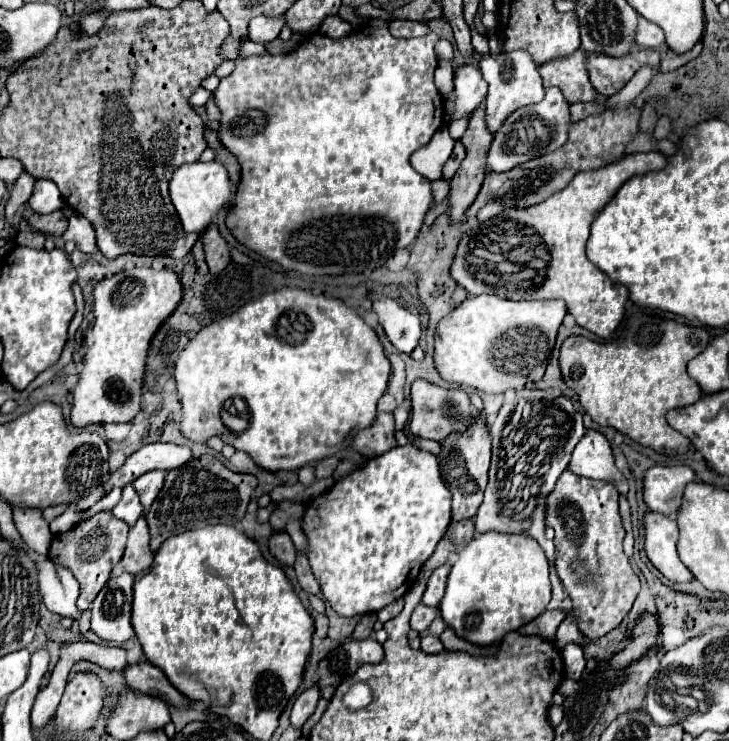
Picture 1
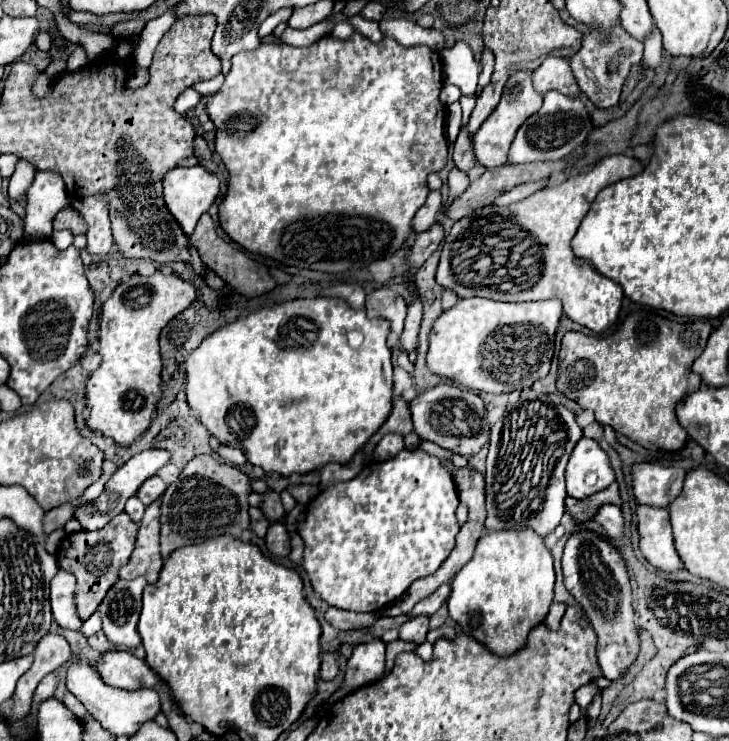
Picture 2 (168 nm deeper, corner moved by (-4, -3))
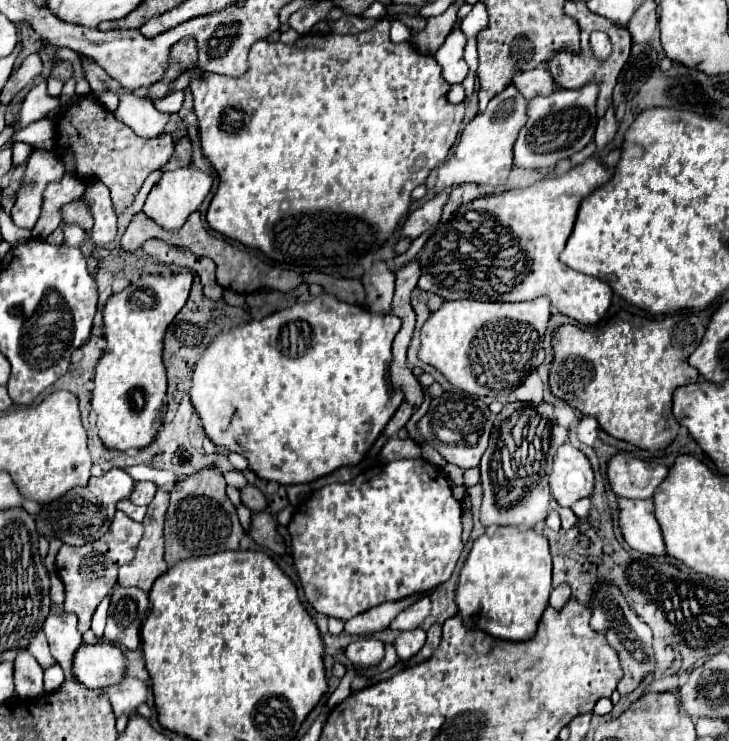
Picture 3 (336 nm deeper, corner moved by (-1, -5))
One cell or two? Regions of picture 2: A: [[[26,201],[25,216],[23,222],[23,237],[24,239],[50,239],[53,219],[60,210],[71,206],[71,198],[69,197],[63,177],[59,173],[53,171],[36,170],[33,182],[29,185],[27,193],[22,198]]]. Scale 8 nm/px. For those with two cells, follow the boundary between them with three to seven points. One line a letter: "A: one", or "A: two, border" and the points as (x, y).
A: one

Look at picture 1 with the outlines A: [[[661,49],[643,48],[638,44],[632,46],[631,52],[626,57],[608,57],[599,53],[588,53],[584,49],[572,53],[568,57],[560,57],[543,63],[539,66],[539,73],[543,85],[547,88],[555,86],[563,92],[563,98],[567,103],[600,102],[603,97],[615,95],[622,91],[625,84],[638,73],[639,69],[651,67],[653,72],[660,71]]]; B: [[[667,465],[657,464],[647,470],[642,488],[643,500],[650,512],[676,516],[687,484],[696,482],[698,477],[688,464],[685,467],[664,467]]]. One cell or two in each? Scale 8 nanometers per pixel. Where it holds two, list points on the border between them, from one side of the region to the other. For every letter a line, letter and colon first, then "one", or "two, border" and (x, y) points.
A: two, border (588, 53), (586, 55), (587, 77), (594, 90), (602, 97)
B: one

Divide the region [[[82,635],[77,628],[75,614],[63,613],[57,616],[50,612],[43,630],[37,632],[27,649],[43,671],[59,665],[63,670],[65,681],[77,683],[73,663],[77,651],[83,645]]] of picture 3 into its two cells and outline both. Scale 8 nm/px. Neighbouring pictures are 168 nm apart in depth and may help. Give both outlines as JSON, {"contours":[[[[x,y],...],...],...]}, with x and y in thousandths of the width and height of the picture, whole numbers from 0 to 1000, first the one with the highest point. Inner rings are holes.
{"contours":[[[[69,826],[60,839],[59,852],[69,870],[71,885],[86,904],[89,919],[106,922],[100,895],[106,879],[114,870],[114,854],[106,848],[104,830],[86,827],[78,831]]],[[[53,850],[51,853],[49,860],[44,861],[37,876],[40,877],[40,883],[52,892],[52,896],[56,899],[59,906],[78,897],[77,889],[74,889],[70,883],[69,870],[66,870],[66,865],[59,850]]]]}

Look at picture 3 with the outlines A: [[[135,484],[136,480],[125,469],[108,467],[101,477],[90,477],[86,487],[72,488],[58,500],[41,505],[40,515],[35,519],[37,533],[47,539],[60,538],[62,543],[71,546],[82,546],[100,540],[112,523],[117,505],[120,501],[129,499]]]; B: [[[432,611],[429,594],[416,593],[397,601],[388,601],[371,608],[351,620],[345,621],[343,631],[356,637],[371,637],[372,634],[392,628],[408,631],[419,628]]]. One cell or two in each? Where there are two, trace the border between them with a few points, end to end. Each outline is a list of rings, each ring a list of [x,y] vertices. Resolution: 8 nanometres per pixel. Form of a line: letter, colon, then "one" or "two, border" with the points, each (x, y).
A: one
B: two, border (422, 594), (418, 599), (402, 609), (390, 622), (389, 627)

